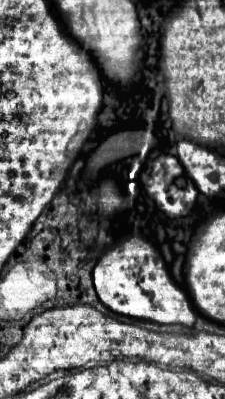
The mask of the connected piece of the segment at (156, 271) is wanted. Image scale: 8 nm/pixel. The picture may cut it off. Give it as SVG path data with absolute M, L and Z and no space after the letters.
M142 236L120 240L102 254L94 268L94 288L100 302L114 314L156 324L182 324L188 328L196 322L196 310L190 298L170 278L160 252L156 252L156 248Z

